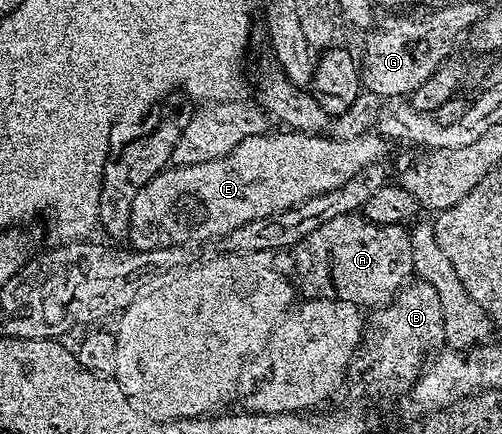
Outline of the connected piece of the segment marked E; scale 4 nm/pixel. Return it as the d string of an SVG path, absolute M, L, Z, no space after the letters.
M294 130L268 131L262 136L245 138L231 153L213 161L196 165L168 166L142 188L133 198L131 228L126 239L137 252L148 252L158 248L181 248L206 245L213 240L228 236L237 226L245 226L257 218L272 216L290 208L301 206L309 198L317 198L337 186L345 186L363 168L378 165L387 152L388 141L378 134L368 134L353 141L341 141L323 134L296 132Z

